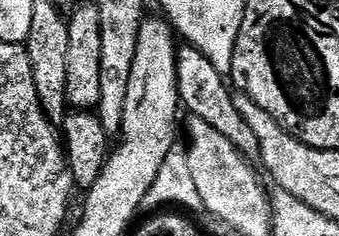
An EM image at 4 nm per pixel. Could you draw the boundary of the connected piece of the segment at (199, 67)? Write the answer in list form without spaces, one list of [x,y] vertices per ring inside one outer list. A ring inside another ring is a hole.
[[[180,45],[175,51],[175,59],[177,60],[179,101],[185,104],[186,113],[205,120],[205,124],[209,124],[209,128],[217,128],[217,132],[221,132],[221,136],[225,136],[225,140],[229,140],[229,144],[236,146],[244,158],[258,159],[259,141],[257,136],[253,136],[253,128],[249,128],[249,124],[245,124],[241,112],[237,112],[232,87],[224,74],[217,72],[217,68],[213,68],[213,64],[209,64],[205,52],[201,52],[196,46]]]

